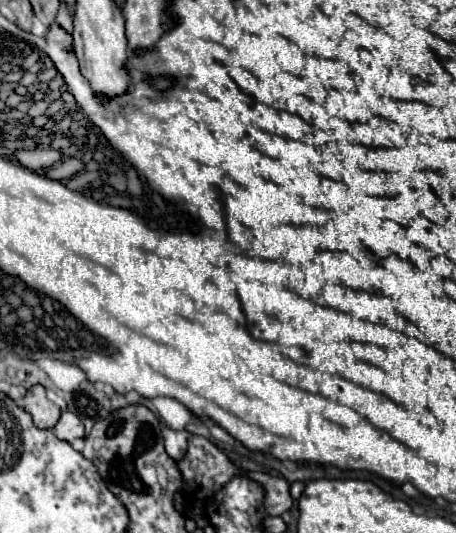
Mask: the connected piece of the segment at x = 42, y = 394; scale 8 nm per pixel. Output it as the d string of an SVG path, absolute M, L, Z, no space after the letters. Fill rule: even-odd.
M34 385L24 397L24 409L32 415L38 429L52 429L60 419L60 409L46 399L46 389Z

